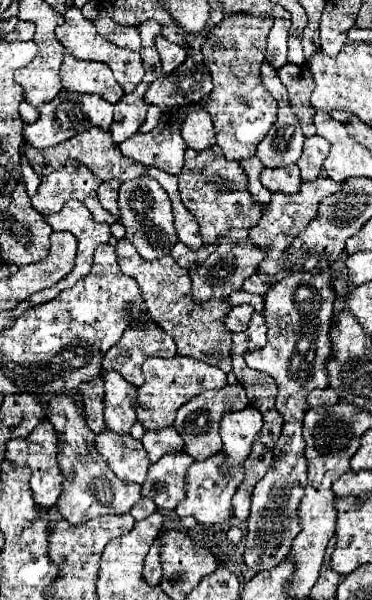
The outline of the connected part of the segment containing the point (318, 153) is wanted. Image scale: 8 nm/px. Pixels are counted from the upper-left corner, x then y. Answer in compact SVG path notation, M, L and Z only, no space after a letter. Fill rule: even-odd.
M319 135L305 139L303 155L297 161L297 165L301 169L301 179L303 181L313 181L313 179L319 177L327 153L329 153L329 143L325 139L321 139Z

